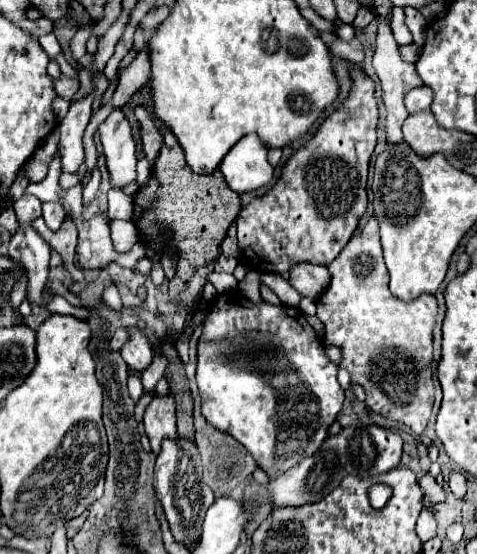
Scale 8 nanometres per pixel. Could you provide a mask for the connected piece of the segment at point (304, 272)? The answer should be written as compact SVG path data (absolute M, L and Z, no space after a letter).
M295 265L295 269L291 269L289 283L291 283L291 287L293 287L301 297L317 299L317 297L323 293L323 289L327 289L329 279L331 279L331 277L329 277L327 267Z

